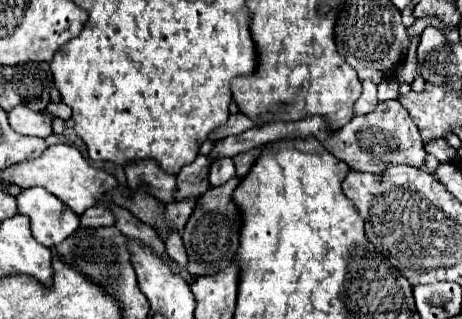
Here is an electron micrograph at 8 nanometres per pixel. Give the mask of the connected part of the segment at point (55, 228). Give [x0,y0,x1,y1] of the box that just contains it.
[17,187,79,247]

